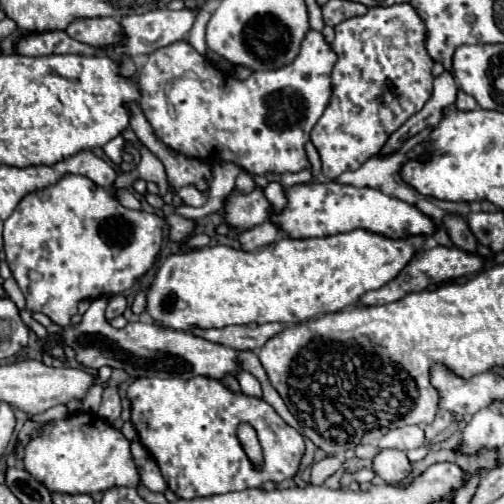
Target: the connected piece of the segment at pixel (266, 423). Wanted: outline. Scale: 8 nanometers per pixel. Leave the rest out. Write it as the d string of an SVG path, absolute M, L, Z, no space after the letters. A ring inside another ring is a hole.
M139 377L129 385L127 399L131 401L131 423L137 429L141 445L147 449L147 453L159 465L161 475L167 481L169 489L181 499L195 499L195 497L229 493L229 491L243 491L249 487L259 487L265 481L281 483L283 479L295 477L295 473L301 465L301 459L305 455L303 435L295 427L287 425L269 403L265 403L263 399L257 399L257 397L243 395L243 393L233 393L217 379L209 379L209 377L193 377L193 379ZM241 421L251 423L261 441L265 461L259 471L253 469L245 451L241 451L241 445L237 439L237 425Z

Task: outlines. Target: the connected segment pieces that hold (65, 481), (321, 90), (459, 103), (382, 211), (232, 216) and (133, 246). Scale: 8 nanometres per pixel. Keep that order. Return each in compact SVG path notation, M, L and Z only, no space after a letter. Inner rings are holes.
M73 413L71 419L49 421L31 433L25 445L23 467L51 493L97 493L111 487L137 487L139 473L133 463L129 441L95 413Z
M307 31L305 39L301 41L301 49L299 49L299 55L285 67L279 67L279 69L273 69L273 71L253 71L247 79L237 79L235 75L225 75L223 71L219 71L215 65L211 65L211 61L207 61L207 57L199 55L187 41L179 41L175 45L167 45L167 49L157 49L155 53L149 55L147 63L143 65L143 69L137 73L137 79L139 79L139 91L141 91L141 97L139 97L139 107L143 109L145 117L149 119L155 135L171 149L183 153L185 157L193 157L193 159L201 159L205 163L235 163L239 165L243 171L251 173L251 175L267 175L267 173L297 173L297 171L303 171L303 169L311 169L311 163L307 159L307 153L305 153L305 143L311 139L311 131L315 127L315 123L319 121L319 117L323 115L323 111L327 109L329 105L329 99L333 95L333 85L331 85L331 71L335 67L335 61L337 61L337 55L335 51L331 49L331 45L325 41L323 33L321 31Z
M459 91L459 93L457 93L455 107L457 107L457 109L463 109L463 111L467 111L467 109L475 109L475 107L477 107L477 101L475 101L471 95L467 95L465 91Z
M303 183L285 191L287 207L279 215L269 219L277 223L289 237L327 237L353 229L365 229L389 239L407 239L415 235L431 237L435 233L433 221L421 213L415 205L409 205L397 197L389 197L379 189L351 187L331 183Z
M257 187L249 195L241 195L237 189L231 193L227 205L225 205L225 219L229 225L237 229L249 229L255 225L261 225L269 217L269 201L265 199L261 187Z
M67 175L59 183L43 191L25 195L17 205L17 209L13 211L13 215L5 221L3 239L5 239L7 265L11 267L13 277L27 299L27 311L31 313L41 311L53 323L67 327L71 317L77 313L77 305L81 299L119 295L127 291L141 275L145 275L151 269L163 239L161 227L163 227L163 219L159 219L157 215L125 209L117 203L111 191L97 187L91 179L83 175ZM113 219L117 219L121 225L119 229L113 231L113 239L123 237L123 241L127 241L125 247L119 245L111 247L111 241L107 237L107 227L115 225Z

